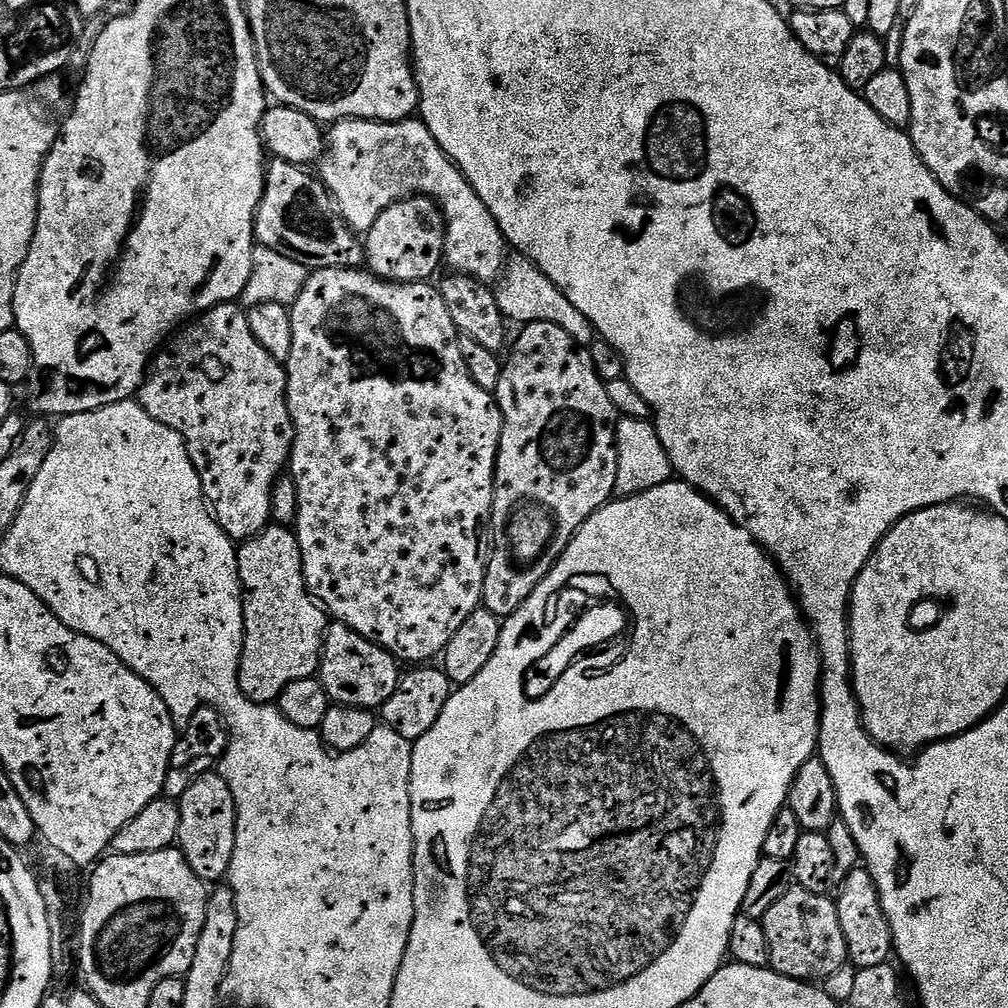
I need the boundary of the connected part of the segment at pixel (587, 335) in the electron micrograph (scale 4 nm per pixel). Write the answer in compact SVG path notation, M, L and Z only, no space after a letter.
M516 254L507 261L494 291L501 314L505 321L513 325L550 322L554 326L562 326L562 330L566 330L566 334L570 334L570 338L574 338L582 346L591 345L597 339L598 333L586 314L582 314L582 310L578 310L578 306L574 306L574 302L570 302L570 298L566 298L566 294L562 294L562 290L558 290L558 286L554 286L554 282L550 282L546 274L542 274L542 270L538 270L536 263L525 256Z

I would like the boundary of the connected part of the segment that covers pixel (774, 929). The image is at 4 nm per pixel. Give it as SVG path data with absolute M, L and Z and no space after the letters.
M794 886L766 910L763 921L766 938L770 942L770 967L773 972L782 974L791 980L805 982L824 982L828 980L840 967L848 964L848 950L846 938L842 935L842 922L838 922L836 901L831 895L819 896L805 888Z

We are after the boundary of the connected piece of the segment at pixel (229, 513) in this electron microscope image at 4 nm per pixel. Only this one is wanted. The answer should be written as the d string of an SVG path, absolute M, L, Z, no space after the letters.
M239 303L220 304L217 308L212 308L199 318L193 319L179 334L173 335L156 353L150 365L150 371L145 375L143 385L138 393L138 402L148 411L150 418L170 426L170 430L184 436L188 453L198 470L200 481L204 487L204 499L208 501L224 533L233 542L252 540L258 533L269 527L270 521L273 519L272 491L275 489L277 480L285 475L286 469L289 467L296 431L288 409L288 373L285 365L276 360L270 354L270 350L266 350L266 346L262 346L262 342L258 342L258 338L254 338L254 333L250 330L247 311Z

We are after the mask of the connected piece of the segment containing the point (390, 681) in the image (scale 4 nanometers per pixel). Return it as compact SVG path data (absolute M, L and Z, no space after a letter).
M336 622L329 627L324 640L324 654L320 658L318 679L332 704L383 709L386 698L398 690L401 675L402 668L396 657L391 656L382 646L367 640L345 624Z

